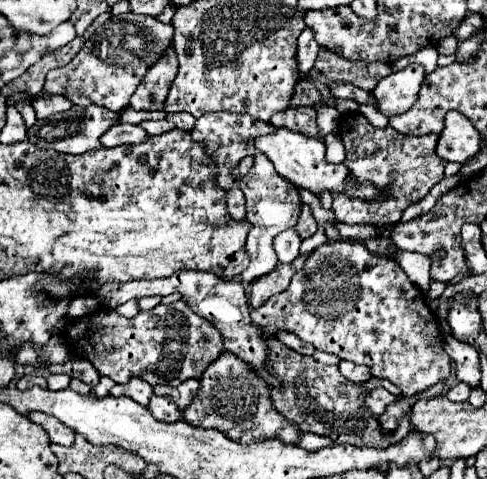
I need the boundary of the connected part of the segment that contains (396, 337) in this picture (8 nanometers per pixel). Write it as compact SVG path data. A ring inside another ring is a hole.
M334 242L334 244L324 244L324 246L320 246L320 248L306 260L302 272L298 272L298 274L292 278L290 286L288 286L284 292L280 292L278 296L272 296L272 298L270 298L268 302L264 302L260 308L254 308L250 316L252 316L252 322L254 322L258 328L262 328L262 338L268 340L268 338L272 338L278 330L292 332L292 334L296 334L300 340L314 344L316 350L332 352L332 354L336 354L336 356L342 358L342 360L350 360L350 362L354 362L354 364L364 364L364 366L368 366L370 372L372 372L372 376L376 376L376 378L386 378L386 380L390 380L392 384L396 384L396 386L402 390L402 396L404 396L404 398L406 398L406 396L416 396L416 394L420 394L422 390L434 386L436 382L446 380L448 374L450 374L450 356L444 352L444 334L442 334L442 330L440 330L440 324L438 324L436 314L434 314L434 312L430 310L430 306L428 306L428 300L426 300L424 292L422 292L420 288L416 288L416 286L408 280L408 276L406 276L404 270L398 266L398 262L394 262L392 258L380 256L380 254L372 254L372 252L370 252L364 244L360 244L360 242Z

